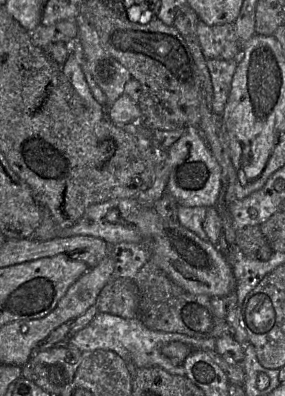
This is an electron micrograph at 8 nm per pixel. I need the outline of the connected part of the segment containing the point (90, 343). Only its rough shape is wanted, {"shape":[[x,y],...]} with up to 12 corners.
{"shape":[[101,312],[56,346],[111,350],[131,367],[184,376],[161,352],[174,341],[216,350],[216,339],[154,331]]}

